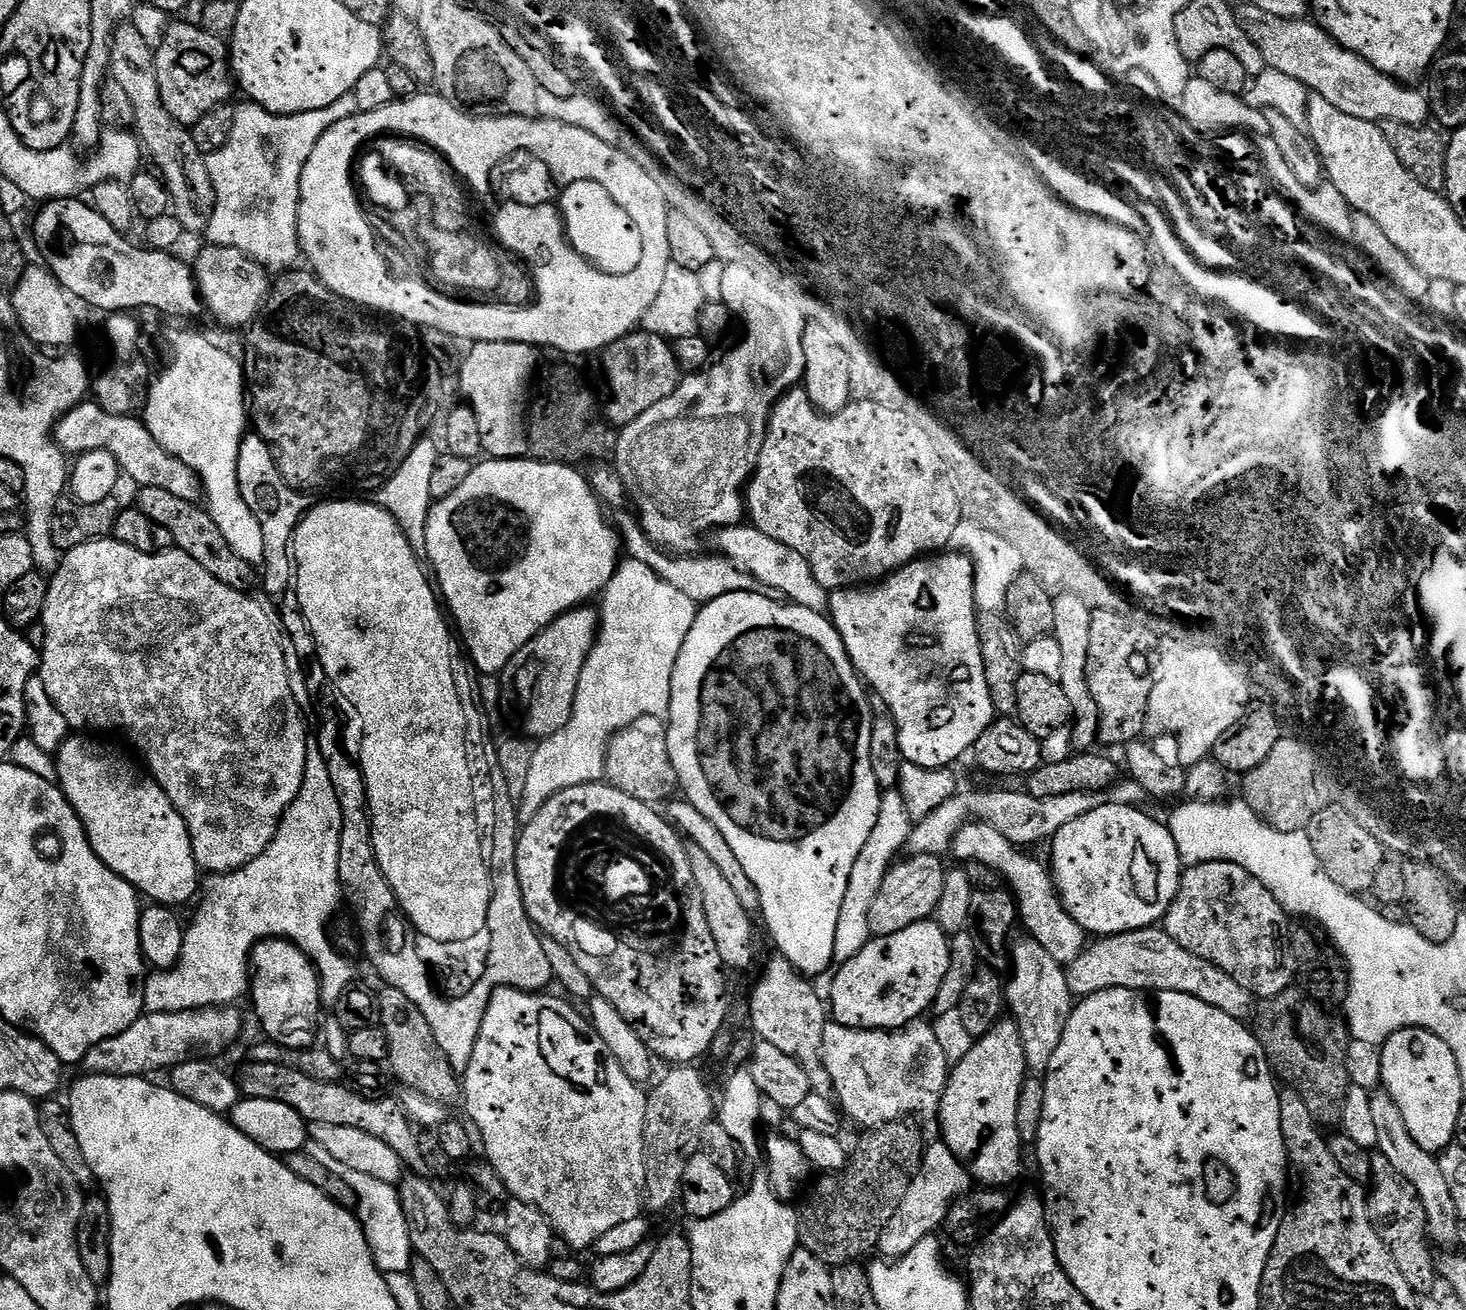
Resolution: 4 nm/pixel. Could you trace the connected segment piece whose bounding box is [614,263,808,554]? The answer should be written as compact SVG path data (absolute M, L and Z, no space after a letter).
M738 263L726 265L722 279L721 298L735 317L740 316L742 318L745 332L742 340L738 341L721 360L719 357L711 366L699 372L685 375L681 379L680 385L669 396L662 398L662 402L650 406L650 410L646 410L646 414L642 414L634 422L623 425L619 429L614 453L615 467L624 480L624 487L627 495L630 497L631 503L632 500L636 503L634 512L641 526L644 527L644 533L659 548L677 554L695 553L699 549L696 547L700 544L700 536L706 535L711 528L713 530L730 528L733 524L741 523L745 519L746 500L742 493L745 491L748 481L752 479L753 472L756 471L756 463L762 454L762 446L768 433L768 421L772 418L772 410L776 407L781 396L797 387L805 379L804 367L806 366L806 355L803 354L803 334L808 323L806 310L798 304L797 293L790 292L788 294L772 286L770 283L772 282L767 277L759 275L752 267L741 266Z

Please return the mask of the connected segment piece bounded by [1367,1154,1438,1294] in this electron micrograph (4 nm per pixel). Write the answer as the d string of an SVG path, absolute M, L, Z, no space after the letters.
M1376 1154L1372 1156L1372 1179L1367 1197L1368 1216L1376 1227L1376 1233L1390 1250L1402 1278L1406 1278L1417 1294L1430 1291L1438 1284L1437 1257L1432 1256L1434 1248L1428 1235L1426 1210L1422 1210L1422 1198L1418 1198L1414 1186L1410 1186L1410 1182L1406 1182L1406 1178L1402 1178L1402 1174L1398 1174L1384 1156Z

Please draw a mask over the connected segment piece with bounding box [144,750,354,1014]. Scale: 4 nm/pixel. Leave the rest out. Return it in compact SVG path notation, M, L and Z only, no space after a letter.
M319 750L309 751L298 798L294 798L280 820L280 828L270 846L266 846L266 850L246 866L233 872L209 875L205 884L203 881L200 909L192 925L189 923L185 927L184 945L178 962L173 968L153 971L144 981L144 1012L170 1014L235 1005L239 996L247 997L250 992L252 951L261 941L274 939L297 944L312 959L312 965L320 975L320 1003L335 1006L338 998L342 998L345 990L354 984L352 964L348 961L351 959L334 946L333 937L332 940L328 937L328 923L339 910L340 900L342 904L340 839L343 829L342 806L338 802L334 782L330 782L328 761Z

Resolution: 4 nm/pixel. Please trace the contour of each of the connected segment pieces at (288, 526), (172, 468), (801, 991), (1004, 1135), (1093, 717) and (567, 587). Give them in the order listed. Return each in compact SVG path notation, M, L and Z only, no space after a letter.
M248 434L242 440L237 474L242 498L245 499L246 504L250 506L250 510L253 511L255 518L262 526L265 543L265 558L262 563L264 588L268 591L269 598L276 600L276 608L280 611L278 620L282 625L283 635L296 647L301 661L311 661L316 656L316 643L298 602L298 594L294 587L294 561L292 558L292 540L296 537L296 527L300 525L305 512L308 511L310 501L304 497L307 495L301 489L292 488L286 482L286 478L282 478L272 457L270 446L261 436Z
M81 402L66 413L59 422L56 423L54 429L54 443L69 457L75 458L84 452L93 452L101 448L110 454L114 454L114 458L120 464L120 471L125 477L128 476L140 488L149 488L150 486L158 486L158 490L167 490L170 494L175 494L178 498L186 498L193 502L199 501L202 496L202 485L200 478L196 472L188 465L184 465L178 458L172 456L157 442L154 434L150 432L143 419L137 418L135 415L119 416L118 414L104 413L96 402Z
M773 955L773 960L764 968L756 989L750 999L750 1028L760 1035L759 1039L770 1046L778 1046L782 1054L790 1054L802 1070L806 1070L806 1078L810 1078L810 1086L814 1094L822 1094L822 1098L832 1100L834 1093L830 1082L830 1073L822 1062L822 1034L830 1022L830 1012L826 1002L818 998L815 983L785 960L783 956Z
M1002 1018L997 1024L973 1043L970 1054L962 1058L948 1074L948 1085L942 1094L938 1121L942 1143L964 1163L966 1171L980 1186L1003 1189L1020 1172L1020 1135L1018 1134L1018 1094L1029 1075L1026 1054L1022 1046L1022 1034L1016 1021Z
M1067 594L1057 595L1054 599L1054 630L1058 646L1062 646L1062 678L1059 680L1062 690L1066 690L1066 698L1072 707L1072 746L1076 752L1087 752L1095 749L1100 734L1100 715L1098 702L1094 702L1094 694L1090 694L1090 686L1086 678L1086 662L1090 646L1090 618L1093 609L1080 596Z
M488 458L485 461L485 464L477 463L473 467L470 478L466 478L466 482L462 482L462 486L458 486L458 490L454 490L454 494L433 503L426 522L426 550L428 551L426 560L430 568L430 563L432 563L431 571L434 573L439 595L450 616L450 611L452 611L451 619L454 624L454 619L456 619L455 627L458 632L458 627L460 627L460 632L464 635L464 644L468 647L473 662L476 663L477 673L495 676L503 673L514 658L514 654L518 654L518 650L522 650L522 646L526 646L526 642L534 639L543 628L554 623L564 612L587 605L591 601L588 600L591 596L599 597L603 593L610 578L616 573L616 565L622 556L622 545L611 523L606 519L605 509L602 507L601 501L596 499L591 483L586 479L585 473L584 476L580 473L583 471L567 464L545 464L543 460L535 458L519 460Z

